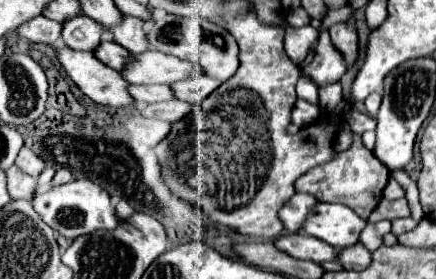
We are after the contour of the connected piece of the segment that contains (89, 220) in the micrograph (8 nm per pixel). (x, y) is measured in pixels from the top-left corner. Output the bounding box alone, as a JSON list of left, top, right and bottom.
[31,179,119,239]

